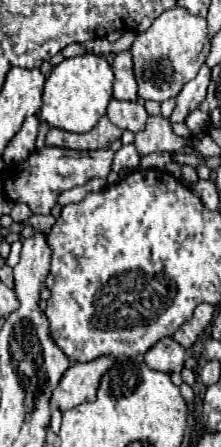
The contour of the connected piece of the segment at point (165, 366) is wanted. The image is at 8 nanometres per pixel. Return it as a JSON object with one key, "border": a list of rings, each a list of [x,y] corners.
{"border":[[[165,337],[145,353],[145,363],[161,373],[181,371],[185,363],[185,349],[171,337]]]}

